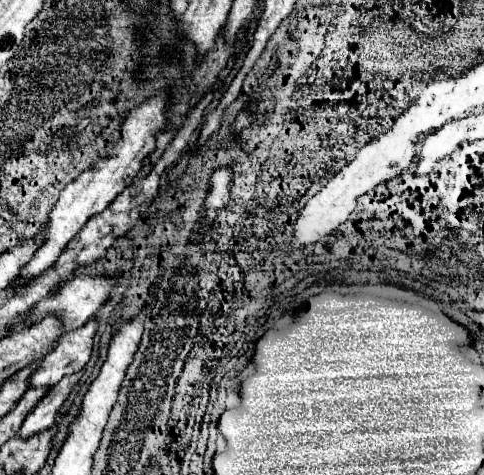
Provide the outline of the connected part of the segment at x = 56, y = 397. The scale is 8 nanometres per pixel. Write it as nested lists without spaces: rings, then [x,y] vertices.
[[[67,375],[63,377],[53,389],[47,391],[47,395],[35,405],[35,409],[25,417],[21,429],[19,429],[19,437],[21,439],[29,439],[45,429],[49,429],[55,419],[57,419],[57,413],[63,405],[63,401],[67,399],[67,395],[71,393],[71,387],[77,383],[79,375]]]

